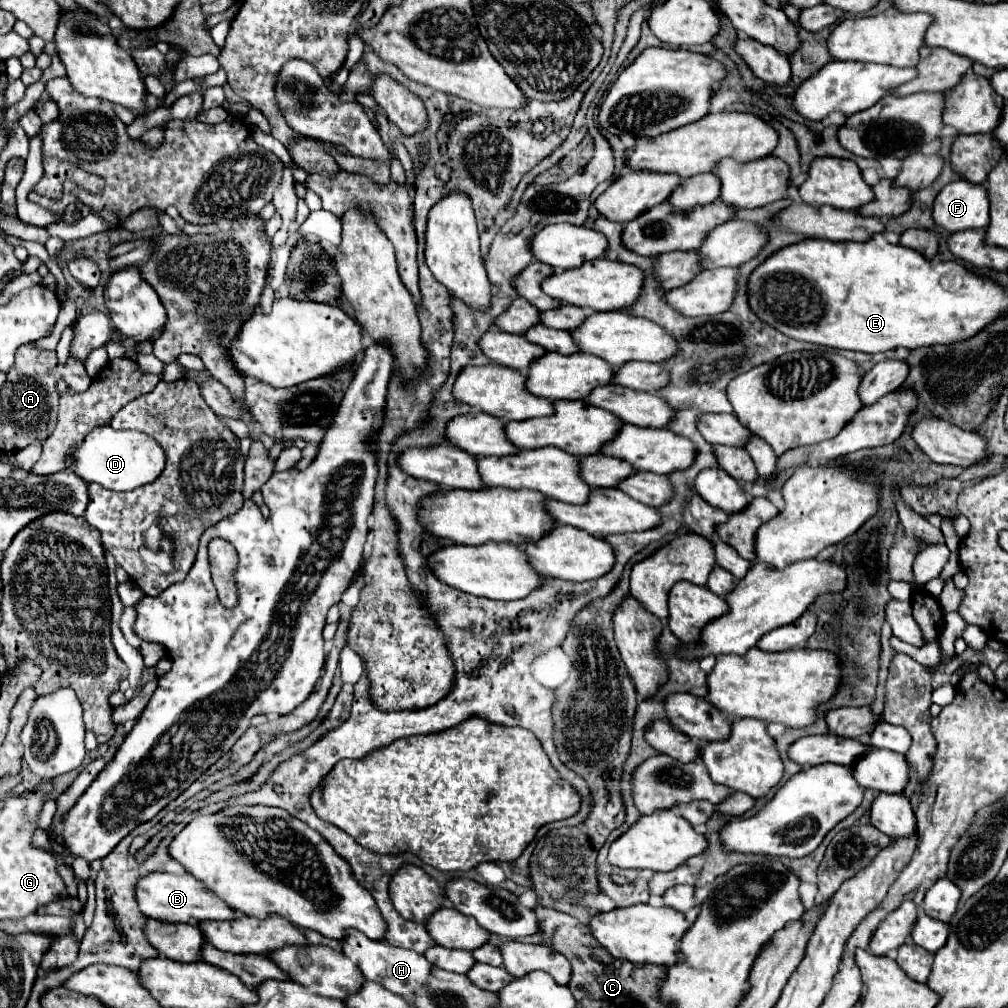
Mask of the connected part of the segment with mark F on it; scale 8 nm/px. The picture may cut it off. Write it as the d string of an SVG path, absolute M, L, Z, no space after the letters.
M968 180L950 182L936 196L932 216L948 232L986 228L990 224L988 190Z

